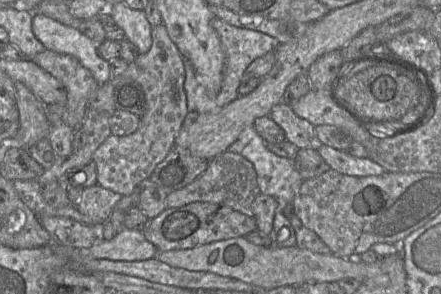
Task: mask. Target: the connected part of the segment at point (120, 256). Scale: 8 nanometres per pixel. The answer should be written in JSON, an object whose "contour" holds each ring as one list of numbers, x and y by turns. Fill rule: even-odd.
{"contour":[[124,228,113,239,104,240,97,238,93,245,86,248,94,259,110,259,115,261,140,261,154,258,157,248,149,242,141,229]]}

